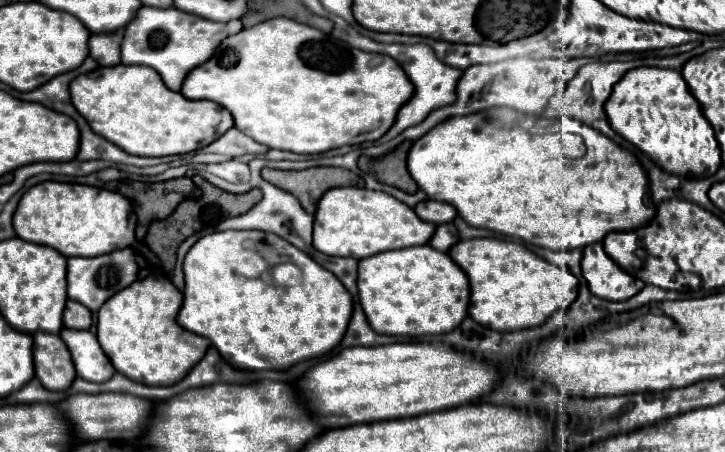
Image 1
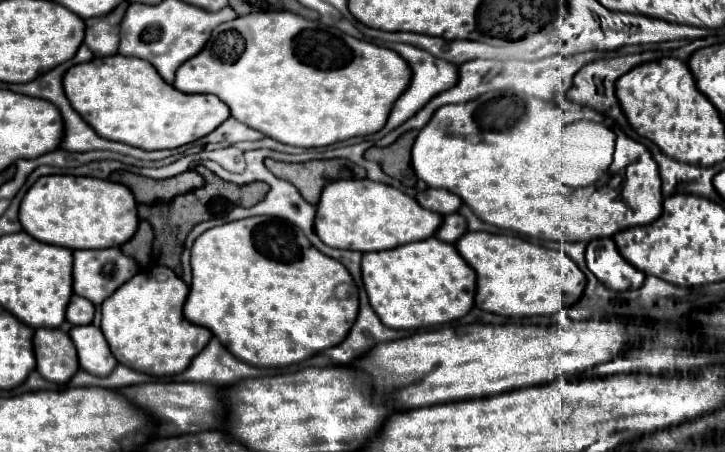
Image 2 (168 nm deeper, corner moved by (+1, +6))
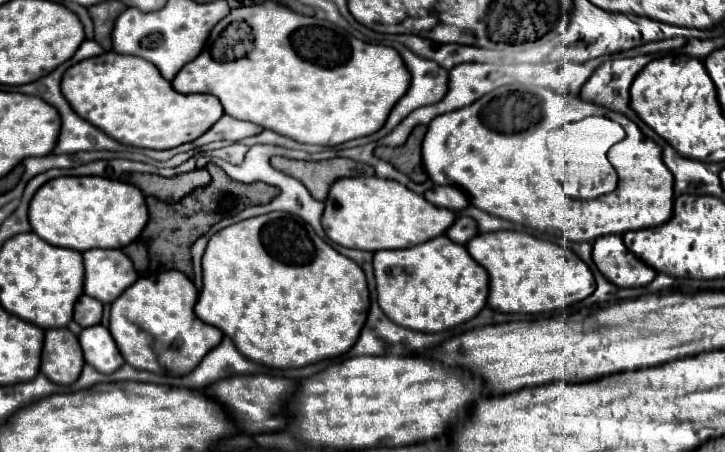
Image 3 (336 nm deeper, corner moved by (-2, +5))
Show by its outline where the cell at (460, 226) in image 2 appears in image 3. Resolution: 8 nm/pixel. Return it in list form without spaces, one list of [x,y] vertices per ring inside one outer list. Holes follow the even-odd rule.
[[[460,216],[456,218],[456,222],[448,228],[446,236],[456,242],[456,244],[466,244],[470,242],[470,238],[474,238],[478,234],[478,228],[476,228],[476,220],[468,218],[468,216]]]

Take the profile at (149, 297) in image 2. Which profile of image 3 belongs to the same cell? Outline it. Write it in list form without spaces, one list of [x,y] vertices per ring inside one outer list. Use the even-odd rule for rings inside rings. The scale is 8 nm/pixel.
[[[178,270],[140,276],[122,296],[114,300],[110,310],[110,334],[124,360],[134,368],[156,374],[184,376],[192,372],[224,338],[222,330],[196,318],[192,310],[196,300],[196,286]]]

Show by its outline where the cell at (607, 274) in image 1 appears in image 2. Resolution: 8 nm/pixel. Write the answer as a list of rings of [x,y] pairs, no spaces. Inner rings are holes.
[[[611,237],[593,239],[587,243],[585,251],[589,271],[609,289],[627,291],[639,289],[645,281],[645,273],[633,269],[617,251],[617,245]]]

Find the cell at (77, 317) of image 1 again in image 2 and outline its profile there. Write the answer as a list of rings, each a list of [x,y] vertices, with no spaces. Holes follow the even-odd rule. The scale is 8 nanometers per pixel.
[[[73,295],[71,301],[69,301],[69,307],[67,307],[67,321],[71,325],[89,325],[93,321],[93,305],[91,301],[87,301],[85,297],[79,297],[79,295]]]

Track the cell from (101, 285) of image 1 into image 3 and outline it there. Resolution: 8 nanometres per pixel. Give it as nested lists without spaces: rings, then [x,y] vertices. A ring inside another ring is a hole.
[[[86,250],[82,256],[84,292],[104,304],[114,302],[138,278],[122,250]]]

